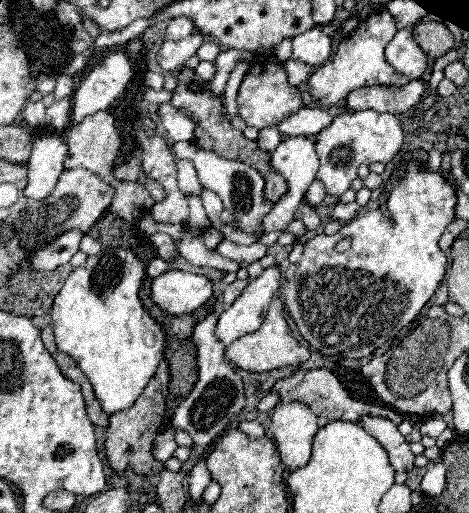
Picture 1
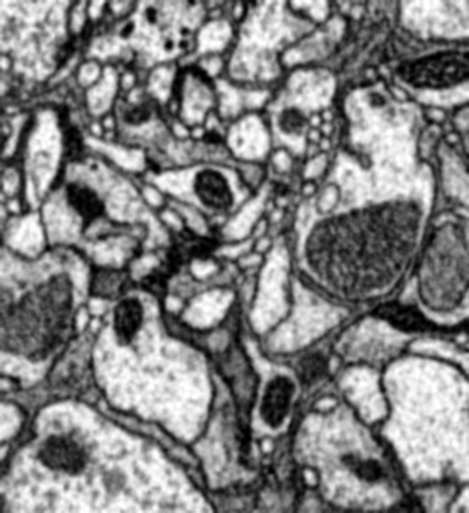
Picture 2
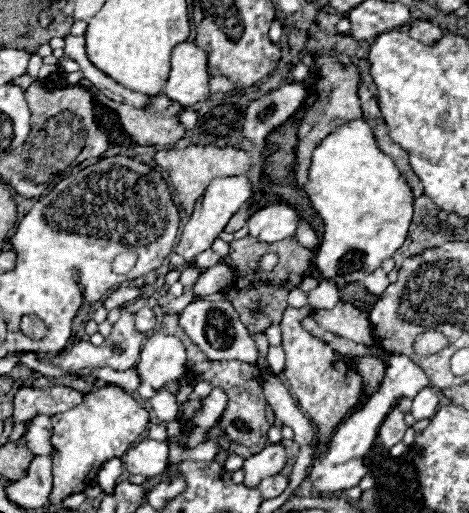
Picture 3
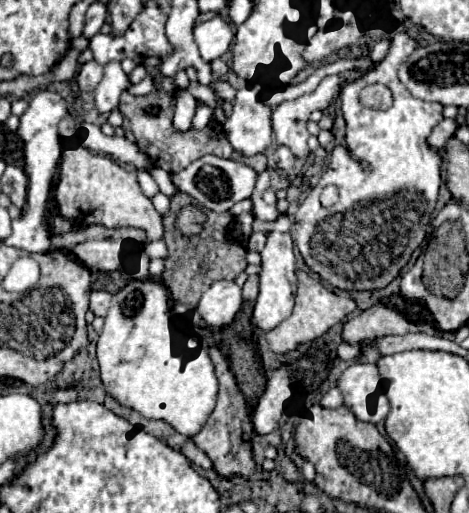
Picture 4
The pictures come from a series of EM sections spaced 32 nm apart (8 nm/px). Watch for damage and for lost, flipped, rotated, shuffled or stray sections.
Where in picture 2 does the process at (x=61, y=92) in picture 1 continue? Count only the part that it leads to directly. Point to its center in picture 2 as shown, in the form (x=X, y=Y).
(x=12, y=179)

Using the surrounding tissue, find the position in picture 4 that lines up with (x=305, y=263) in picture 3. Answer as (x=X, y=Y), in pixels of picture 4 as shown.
(x=170, y=285)

